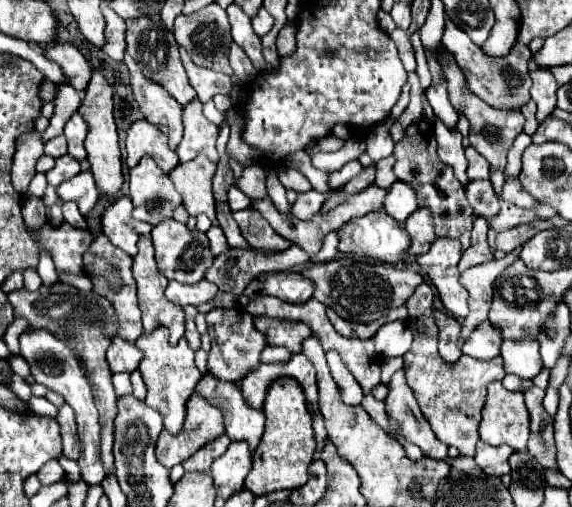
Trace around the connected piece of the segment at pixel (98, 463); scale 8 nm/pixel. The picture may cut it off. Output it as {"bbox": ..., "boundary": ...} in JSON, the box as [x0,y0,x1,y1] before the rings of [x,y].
{"bbox":[20,328,106,486],"boundary":[[[30,328],[28,332],[24,332],[20,336],[20,354],[22,358],[30,364],[32,376],[38,384],[48,386],[50,390],[58,392],[64,396],[64,400],[72,406],[72,410],[76,412],[76,424],[78,424],[78,436],[80,436],[80,472],[82,472],[82,480],[92,486],[92,484],[100,484],[106,476],[104,472],[104,464],[100,458],[100,422],[98,422],[98,410],[94,406],[94,398],[84,374],[84,368],[80,366],[80,360],[76,358],[76,354],[72,354],[70,346],[66,342],[62,342],[60,338],[56,338],[52,332],[44,330],[44,328]]]}

